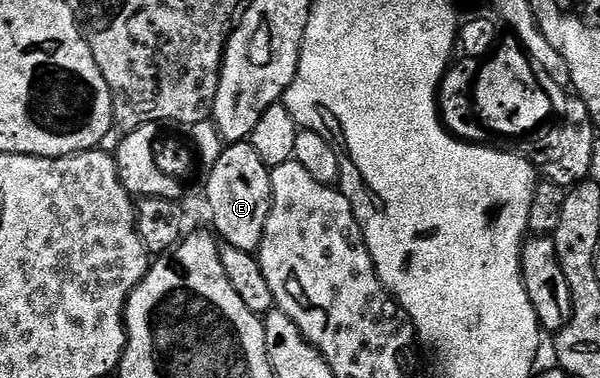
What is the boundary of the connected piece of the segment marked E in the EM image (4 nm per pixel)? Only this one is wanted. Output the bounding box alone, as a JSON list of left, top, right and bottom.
[207,142,272,253]

